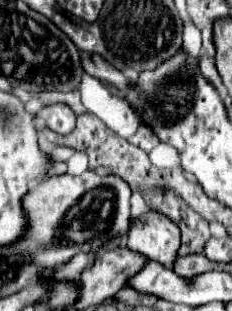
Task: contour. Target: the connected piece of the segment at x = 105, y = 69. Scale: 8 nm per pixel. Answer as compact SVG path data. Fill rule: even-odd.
M81 52L81 64L83 64L83 70L87 74L91 74L93 78L109 82L109 84L113 84L117 88L129 88L129 80L117 68L113 68L109 62L105 62L101 56Z

